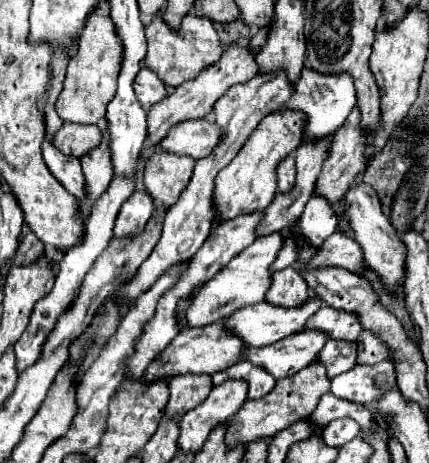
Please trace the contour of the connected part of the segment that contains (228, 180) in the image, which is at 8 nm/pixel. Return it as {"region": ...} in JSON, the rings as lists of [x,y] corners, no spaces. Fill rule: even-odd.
{"region":[[[292,110],[268,114],[268,118],[264,118],[256,126],[248,142],[236,154],[236,158],[216,176],[214,206],[216,206],[216,216],[220,220],[260,212],[272,202],[276,194],[276,166],[282,158],[286,158],[300,146],[302,128],[304,128],[304,114]]]}

